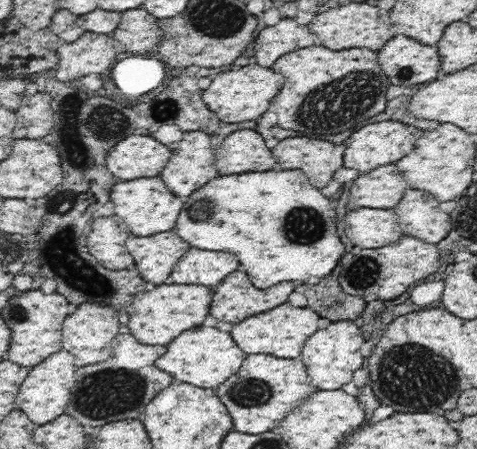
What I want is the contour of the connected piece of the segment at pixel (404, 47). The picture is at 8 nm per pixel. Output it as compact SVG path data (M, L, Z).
M394 36L378 52L380 66L392 84L414 86L436 80L440 56L436 46L424 46L406 36Z

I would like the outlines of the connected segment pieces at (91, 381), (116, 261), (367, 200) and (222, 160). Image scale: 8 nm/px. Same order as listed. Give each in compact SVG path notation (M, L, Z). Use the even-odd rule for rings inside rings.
M120 333L112 340L112 350L116 350L106 362L82 366L75 370L76 386L72 387L72 402L68 403L66 414L83 426L104 426L124 419L144 418L146 404L161 390L172 384L171 374L154 366L158 358L152 358L154 348L158 356L166 352L164 346L140 344L134 336Z
M118 216L96 217L89 234L90 254L110 270L134 269L135 262L126 249L126 241L132 234L126 223Z
M396 163L385 164L353 180L350 204L358 208L393 209L408 189Z
M242 129L228 135L217 145L216 168L219 175L280 170L276 158L256 130Z

